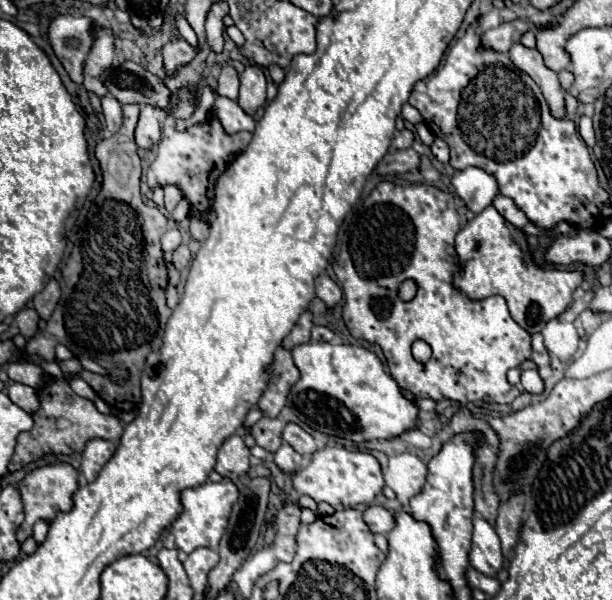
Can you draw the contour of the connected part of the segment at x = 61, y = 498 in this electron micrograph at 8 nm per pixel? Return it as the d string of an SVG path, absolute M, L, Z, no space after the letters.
M50 464L50 466L42 466L36 468L32 472L28 472L24 476L24 480L18 484L20 494L22 494L22 502L24 502L24 514L26 520L24 524L18 528L18 542L24 542L26 538L32 536L32 526L38 520L44 522L52 522L54 516L58 512L68 512L72 510L74 502L72 502L72 494L78 490L78 472L76 468L72 468L70 464Z

